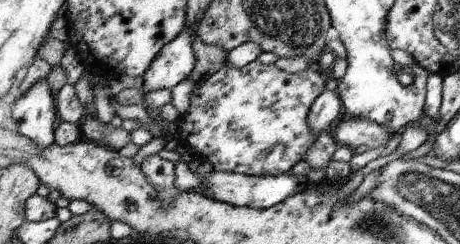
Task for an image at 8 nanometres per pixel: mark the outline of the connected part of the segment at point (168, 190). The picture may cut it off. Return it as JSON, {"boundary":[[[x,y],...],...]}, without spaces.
{"boundary":[[[158,155],[147,156],[141,163],[142,172],[148,180],[155,186],[155,191],[159,194],[159,201],[165,205],[171,204],[171,200],[182,193],[175,186],[175,164]]]}

